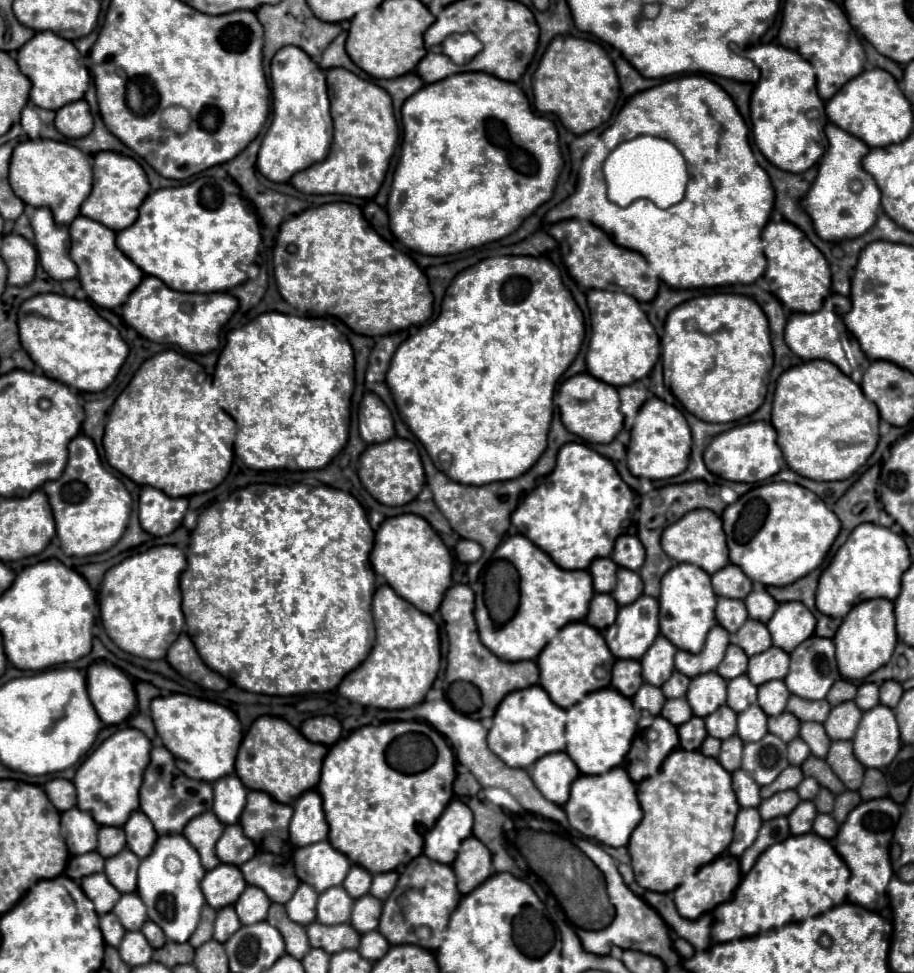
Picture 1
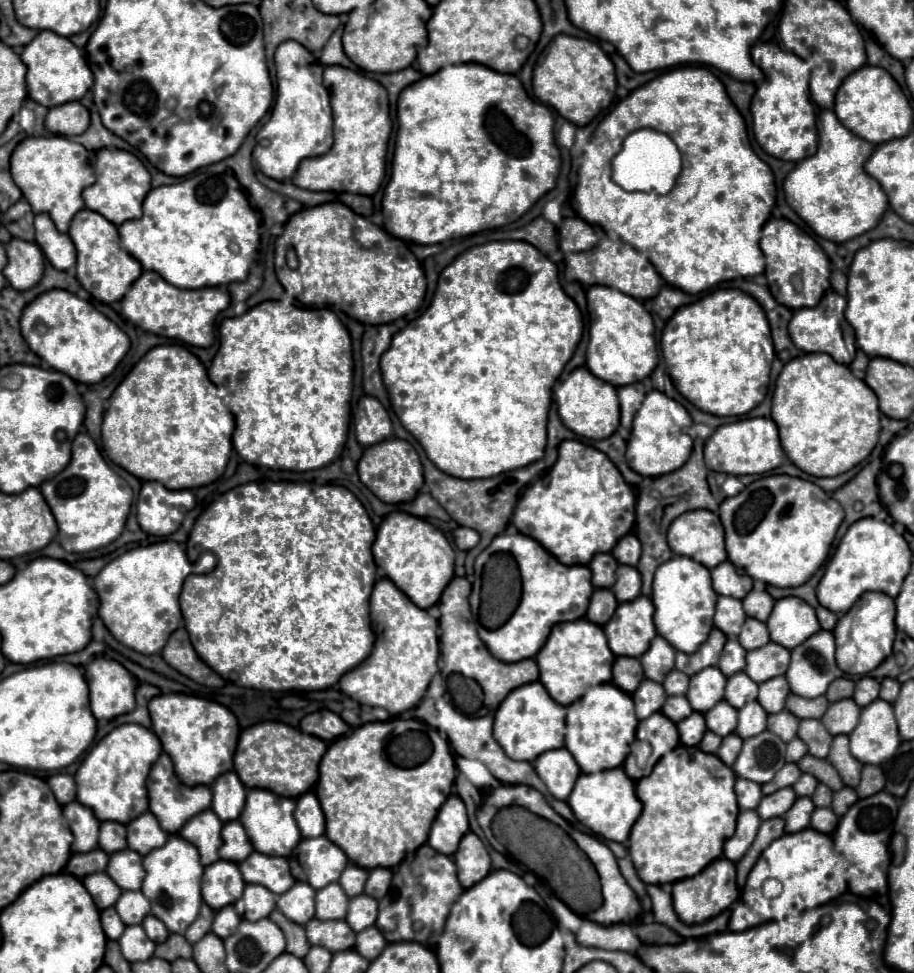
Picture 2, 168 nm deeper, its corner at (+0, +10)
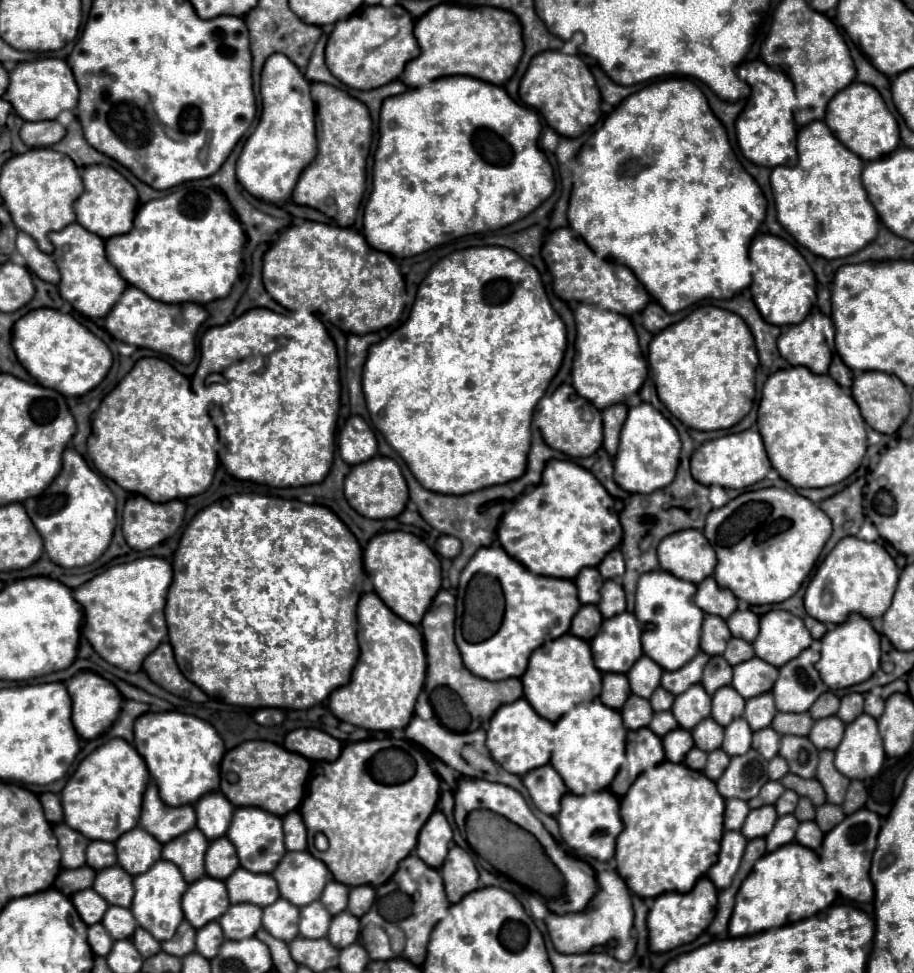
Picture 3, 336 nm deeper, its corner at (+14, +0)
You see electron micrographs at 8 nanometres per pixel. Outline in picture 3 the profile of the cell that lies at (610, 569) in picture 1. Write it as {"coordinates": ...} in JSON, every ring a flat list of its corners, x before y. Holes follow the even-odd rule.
{"coordinates":[[587,567,583,569,577,579,575,579,575,585,577,585,577,591,579,591,579,599,583,605,591,603,591,605,597,605,601,595,599,595,599,589,603,585,603,579,599,575,599,571,595,567]]}

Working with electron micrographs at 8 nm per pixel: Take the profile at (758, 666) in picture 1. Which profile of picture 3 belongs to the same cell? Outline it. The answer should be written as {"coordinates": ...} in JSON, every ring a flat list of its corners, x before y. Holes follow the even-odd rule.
{"coordinates":[[753,657,753,659,733,667,731,687,743,699,751,699,761,693,769,693,773,689,773,683,777,681,777,675,779,675,777,667,765,663,759,657]]}

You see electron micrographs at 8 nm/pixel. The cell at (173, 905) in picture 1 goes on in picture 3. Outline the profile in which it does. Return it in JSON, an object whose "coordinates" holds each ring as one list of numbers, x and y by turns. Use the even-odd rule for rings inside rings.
{"coordinates":[[163,859,157,861,147,873,133,877,133,887,135,887,135,897,131,905,131,913,135,915,137,923,147,929,157,941,167,941,175,935,179,923,183,921,183,911,181,911,181,897,187,891,185,879,181,879,181,871,173,867,173,863,165,863]]}

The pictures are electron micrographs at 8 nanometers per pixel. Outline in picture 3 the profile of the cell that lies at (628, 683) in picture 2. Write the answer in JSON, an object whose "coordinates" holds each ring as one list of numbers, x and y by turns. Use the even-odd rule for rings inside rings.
{"coordinates":[[603,675,603,691,599,695,601,703,619,711,629,695,631,691,629,691,627,675]]}

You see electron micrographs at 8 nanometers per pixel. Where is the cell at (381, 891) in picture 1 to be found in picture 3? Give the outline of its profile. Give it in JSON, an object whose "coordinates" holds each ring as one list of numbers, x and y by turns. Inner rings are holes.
{"coordinates":[[353,887,349,891,349,907,347,907,347,911,351,915,355,915,355,917,363,917,371,909,373,899,375,899,373,887]]}

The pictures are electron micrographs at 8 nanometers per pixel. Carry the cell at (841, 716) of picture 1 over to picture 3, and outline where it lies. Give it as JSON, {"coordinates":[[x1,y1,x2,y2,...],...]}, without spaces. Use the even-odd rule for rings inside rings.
{"coordinates":[[831,715,831,717,815,721,815,725,809,733,809,739,819,751,821,749,831,749,833,751,841,743,843,731,845,731,845,725,841,723,841,719,837,719,837,715]]}

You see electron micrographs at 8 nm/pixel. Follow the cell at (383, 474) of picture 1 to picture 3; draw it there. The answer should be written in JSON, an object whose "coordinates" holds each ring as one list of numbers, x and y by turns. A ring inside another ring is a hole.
{"coordinates":[[377,455,369,459,369,463,359,463,357,467,351,467,349,475,345,477,345,499,363,517,389,519,401,515,409,501,409,493,399,465,393,459]]}

